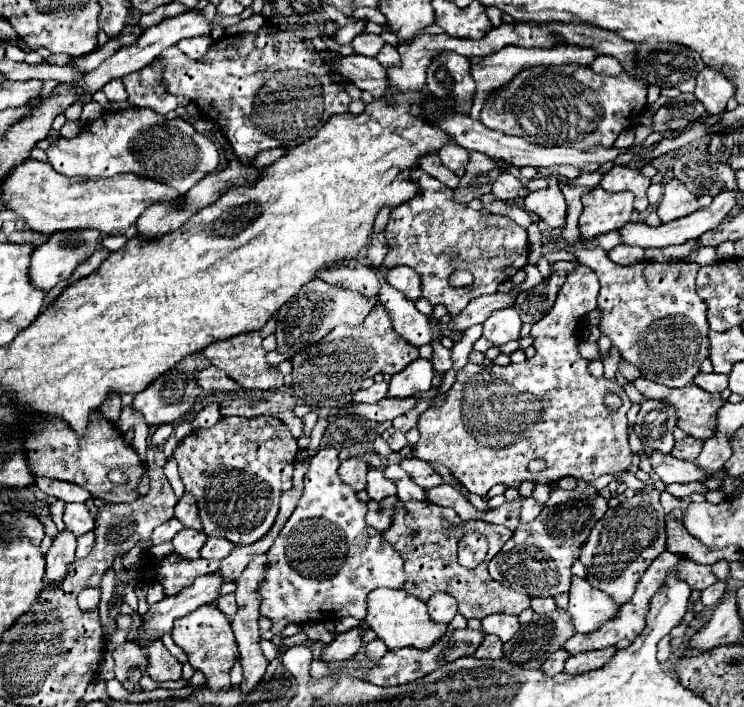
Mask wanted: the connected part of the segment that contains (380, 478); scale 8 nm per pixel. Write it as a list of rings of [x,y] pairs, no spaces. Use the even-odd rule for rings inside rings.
[[[371,468],[367,476],[367,494],[369,498],[379,502],[387,496],[395,496],[397,490],[395,490],[395,484],[389,478],[385,478],[385,474],[379,468]]]

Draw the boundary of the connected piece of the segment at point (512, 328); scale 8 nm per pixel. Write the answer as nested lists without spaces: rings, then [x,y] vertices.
[[[505,308],[499,312],[493,312],[493,316],[489,316],[489,320],[485,320],[483,324],[483,336],[493,342],[495,346],[501,346],[509,340],[517,340],[519,338],[519,330],[521,330],[521,320],[517,316],[515,308]]]

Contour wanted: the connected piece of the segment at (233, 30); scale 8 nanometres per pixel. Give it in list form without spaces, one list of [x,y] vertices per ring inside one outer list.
[[[253,14],[251,18],[243,20],[239,26],[227,28],[227,34],[241,34],[241,32],[257,32],[265,24],[265,18],[261,14]]]

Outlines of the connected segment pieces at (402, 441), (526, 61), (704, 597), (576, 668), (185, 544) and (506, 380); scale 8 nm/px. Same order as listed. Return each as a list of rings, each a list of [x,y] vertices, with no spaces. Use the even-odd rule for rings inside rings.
[[[395,428],[385,430],[385,432],[383,432],[383,440],[391,446],[393,452],[399,452],[401,448],[407,446],[407,438],[405,438],[405,434],[399,432],[399,430],[395,430]]]
[[[561,44],[561,48],[503,48],[501,52],[495,52],[493,56],[483,58],[477,64],[471,64],[471,76],[475,80],[476,92],[473,106],[469,116],[474,120],[480,120],[480,111],[485,103],[485,96],[503,84],[507,84],[519,70],[533,68],[533,66],[557,66],[557,64],[579,64],[579,66],[589,66],[597,58],[597,52],[593,48],[577,48],[569,44]]]
[[[719,580],[719,582],[715,582],[713,586],[709,586],[707,590],[703,590],[703,594],[701,594],[701,602],[703,602],[707,608],[711,608],[711,606],[715,606],[715,604],[723,598],[725,590],[727,590],[727,584]]]
[[[617,648],[581,652],[581,654],[577,654],[577,656],[571,656],[571,658],[565,662],[565,672],[573,676],[573,674],[579,674],[579,672],[589,672],[589,670],[601,668],[601,664],[605,664],[615,652],[617,652]]]
[[[183,528],[173,538],[173,546],[175,546],[175,552],[179,556],[185,556],[187,560],[195,560],[195,558],[199,558],[199,550],[205,544],[205,540],[207,540],[207,534],[205,532]]]
[[[579,266],[577,272],[567,276],[567,282],[561,286],[557,302],[553,310],[539,322],[531,326],[531,336],[535,338],[537,354],[527,358],[523,364],[507,364],[497,366],[493,362],[483,364],[467,364],[457,370],[455,384],[447,392],[447,398],[439,406],[431,406],[421,414],[417,422],[417,430],[421,438],[415,444],[415,458],[425,462],[441,462],[449,468],[449,472],[473,494],[485,496],[495,484],[519,486],[521,482],[533,480],[535,484],[551,484],[565,476],[573,476],[577,480],[593,480],[603,474],[617,474],[631,466],[633,452],[627,442],[627,410],[631,406],[625,390],[617,384],[617,380],[595,378],[589,374],[585,360],[579,354],[581,342],[581,326],[583,316],[597,308],[599,280],[595,272]],[[607,392],[615,392],[621,396],[623,406],[617,412],[609,412],[603,398]],[[531,460],[545,460],[545,470],[539,474],[531,474],[527,470]]]

